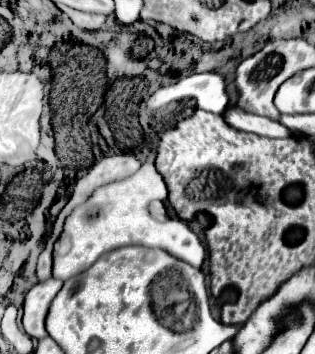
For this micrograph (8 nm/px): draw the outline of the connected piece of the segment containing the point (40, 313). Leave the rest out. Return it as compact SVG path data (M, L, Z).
M48 278L44 282L38 282L30 288L30 292L24 298L24 316L22 326L30 338L44 338L48 332L44 330L44 318L48 314L48 306L52 298L58 294L62 286L62 280Z

